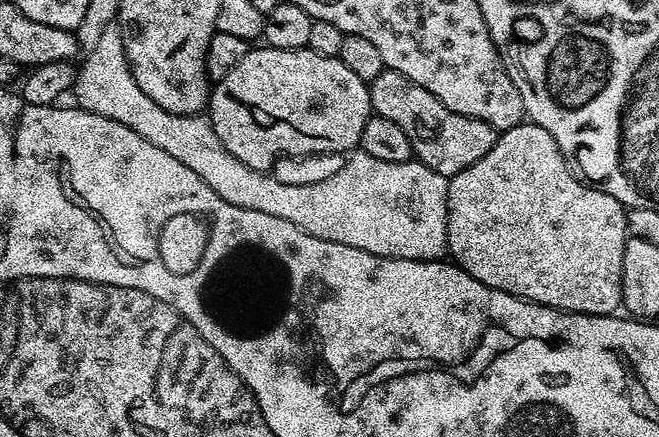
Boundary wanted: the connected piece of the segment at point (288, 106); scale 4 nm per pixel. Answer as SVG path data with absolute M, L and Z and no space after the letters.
M267 46L256 47L249 50L246 58L242 58L242 62L238 62L238 66L234 66L234 70L230 70L230 74L226 74L226 78L215 81L214 87L210 92L210 99L206 105L207 115L214 126L214 134L218 134L222 146L226 146L226 150L230 150L230 154L234 154L234 158L238 158L238 162L246 162L246 166L250 166L259 172L268 172L271 169L271 164L279 156L312 156L315 152L344 152L343 154L348 154L353 150L359 149L362 130L369 118L374 114L372 103L370 102L370 94L368 93L368 84L365 80L358 78L358 74L353 74L346 67L346 62L342 62L339 56L314 54L314 50L309 48L278 50Z

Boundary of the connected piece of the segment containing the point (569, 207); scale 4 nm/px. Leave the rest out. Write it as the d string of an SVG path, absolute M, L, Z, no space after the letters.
M525 122L497 135L494 146L474 162L474 166L466 166L457 176L448 181L448 252L451 259L460 265L466 274L478 278L486 286L494 290L502 290L506 294L516 296L520 300L529 300L547 308L557 308L563 312L577 312L591 316L610 316L622 304L622 258L624 244L628 241L628 218L623 204L598 187L585 182L570 167L569 161L560 153L558 142L542 130L542 126Z

